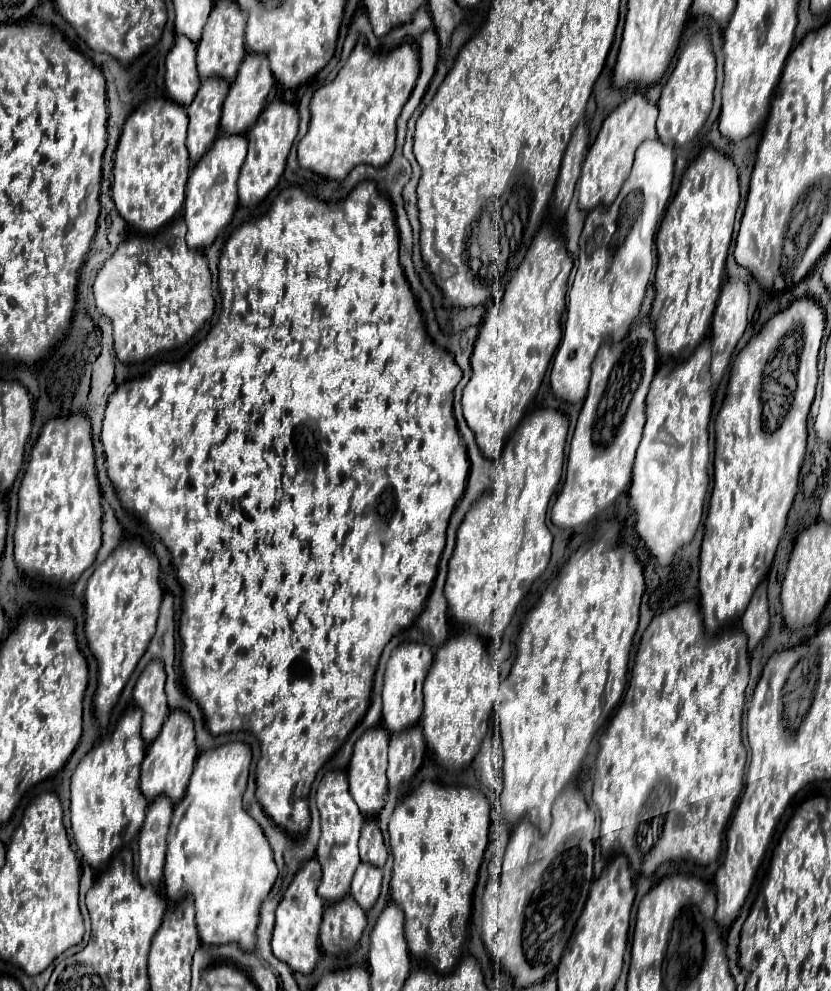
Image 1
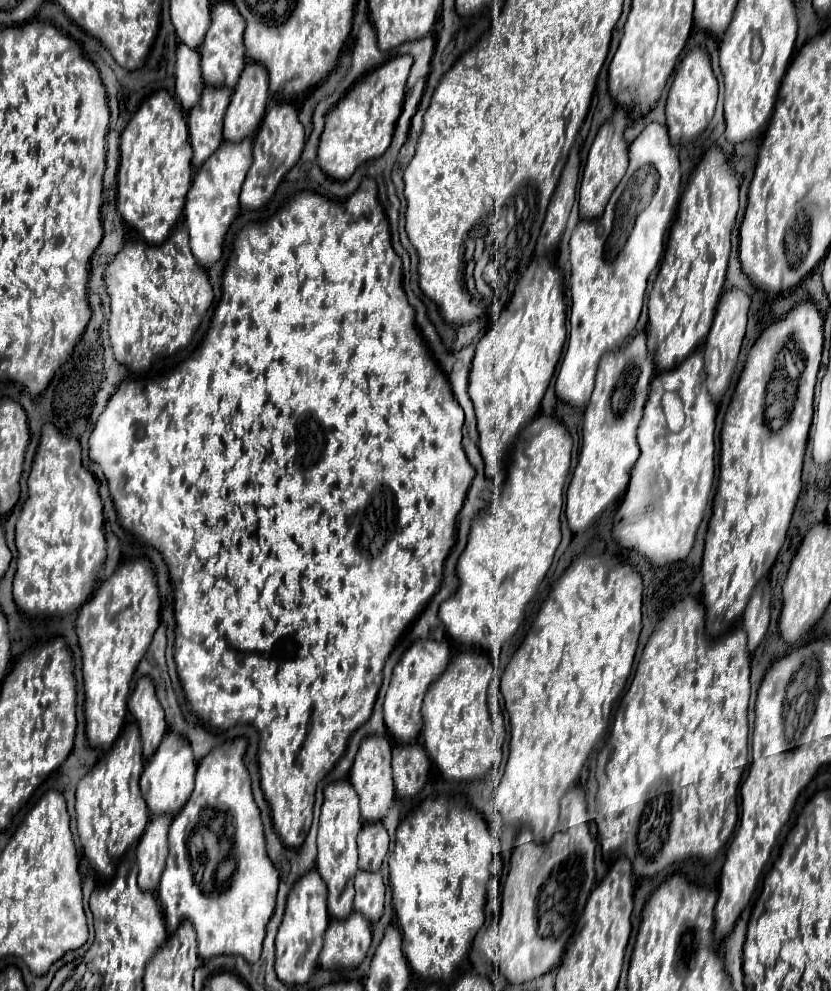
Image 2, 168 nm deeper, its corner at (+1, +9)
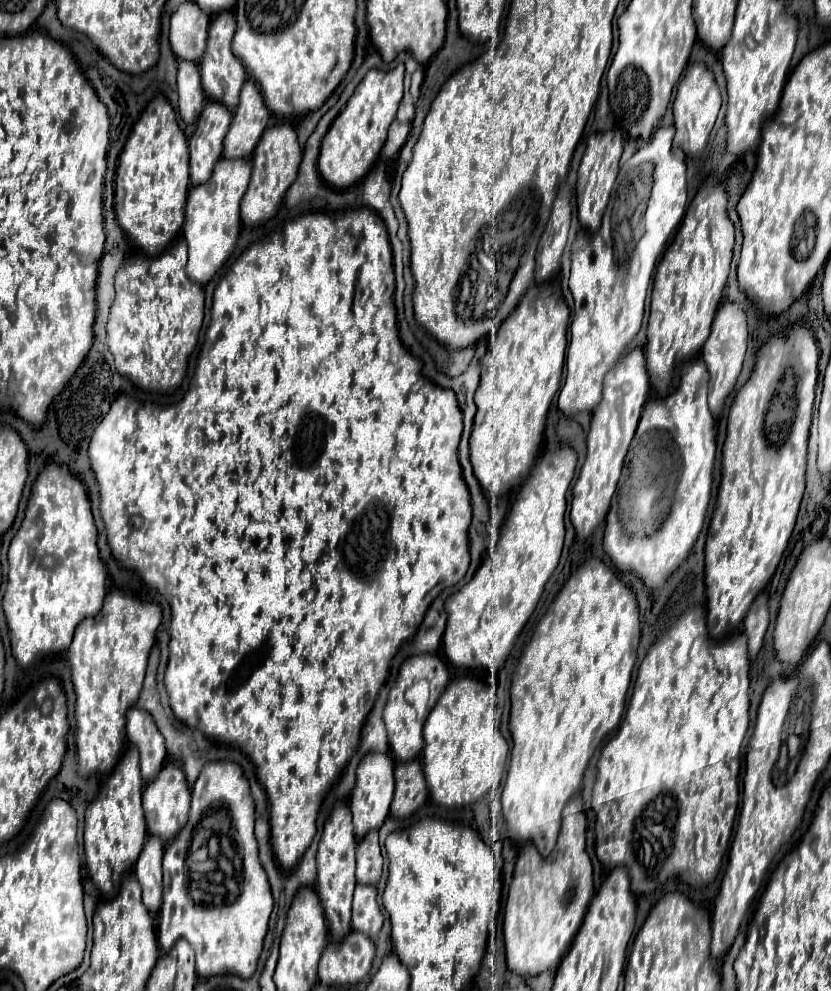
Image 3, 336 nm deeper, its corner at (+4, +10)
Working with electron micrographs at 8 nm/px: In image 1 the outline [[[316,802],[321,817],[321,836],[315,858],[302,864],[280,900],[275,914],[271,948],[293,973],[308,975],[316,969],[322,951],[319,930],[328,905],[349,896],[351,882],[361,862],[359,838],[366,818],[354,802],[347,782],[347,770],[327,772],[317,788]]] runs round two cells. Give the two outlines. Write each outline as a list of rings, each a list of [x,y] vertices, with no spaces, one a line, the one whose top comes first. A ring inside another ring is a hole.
[[[346,769],[327,772],[317,789],[316,802],[322,831],[315,855],[322,870],[317,893],[325,903],[334,905],[349,896],[352,878],[361,862],[359,838],[366,818],[361,815],[350,794]]]
[[[316,858],[305,861],[302,868],[294,874],[276,909],[271,940],[272,952],[293,973],[302,973],[302,975],[312,973],[316,969],[322,951],[319,930],[328,904],[317,893],[321,875],[321,865]]]

